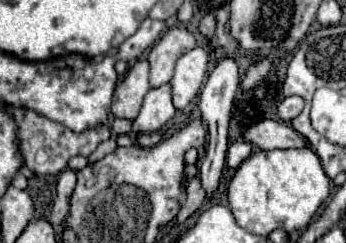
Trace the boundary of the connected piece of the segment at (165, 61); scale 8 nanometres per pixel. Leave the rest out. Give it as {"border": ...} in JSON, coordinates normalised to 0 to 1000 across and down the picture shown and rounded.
{"border":[[[532,107],[491,115],[434,206],[434,354],[457,362],[486,346],[503,313],[509,247],[566,189],[561,148]]]}

